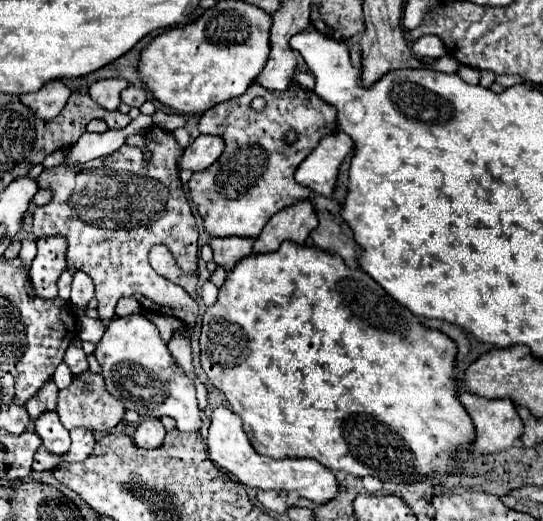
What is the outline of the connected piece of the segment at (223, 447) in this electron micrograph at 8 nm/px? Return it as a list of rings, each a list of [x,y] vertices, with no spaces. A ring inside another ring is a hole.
[[[220,405],[212,413],[212,423],[208,429],[208,455],[212,463],[228,473],[232,473],[240,483],[254,489],[278,489],[278,491],[296,491],[300,497],[306,497],[314,503],[328,503],[338,493],[338,481],[330,469],[316,463],[314,459],[272,459],[256,453],[242,429],[240,417],[230,411],[228,405]]]

